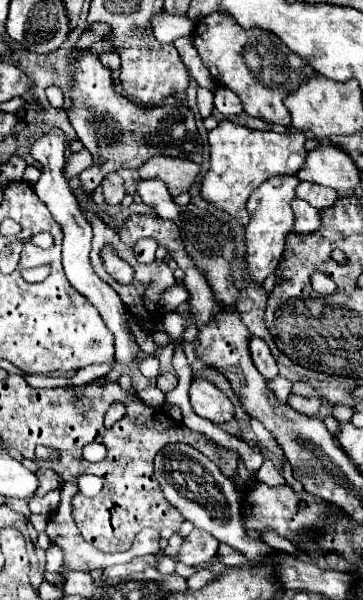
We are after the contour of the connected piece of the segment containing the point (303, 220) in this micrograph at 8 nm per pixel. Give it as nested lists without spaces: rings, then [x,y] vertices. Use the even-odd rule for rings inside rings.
[[[294,199],[292,203],[294,207],[294,231],[300,235],[308,235],[320,229],[322,221],[320,221],[320,211],[314,211],[314,207],[310,207],[310,203],[306,203],[304,199]]]

